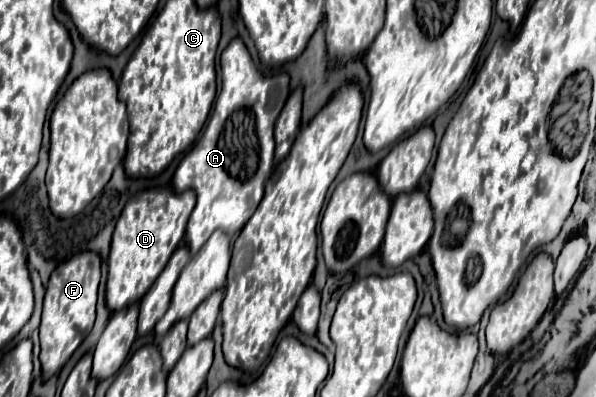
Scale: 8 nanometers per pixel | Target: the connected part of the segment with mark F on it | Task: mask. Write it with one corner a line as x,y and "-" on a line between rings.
93,251
79,253
77,257
69,259
65,265
59,265
47,285
45,291
45,305
43,305
43,319
41,319
41,369
43,381
53,377
61,371
67,359
75,353
79,343
89,335
95,323
95,303
97,303
97,289
101,279
101,259

